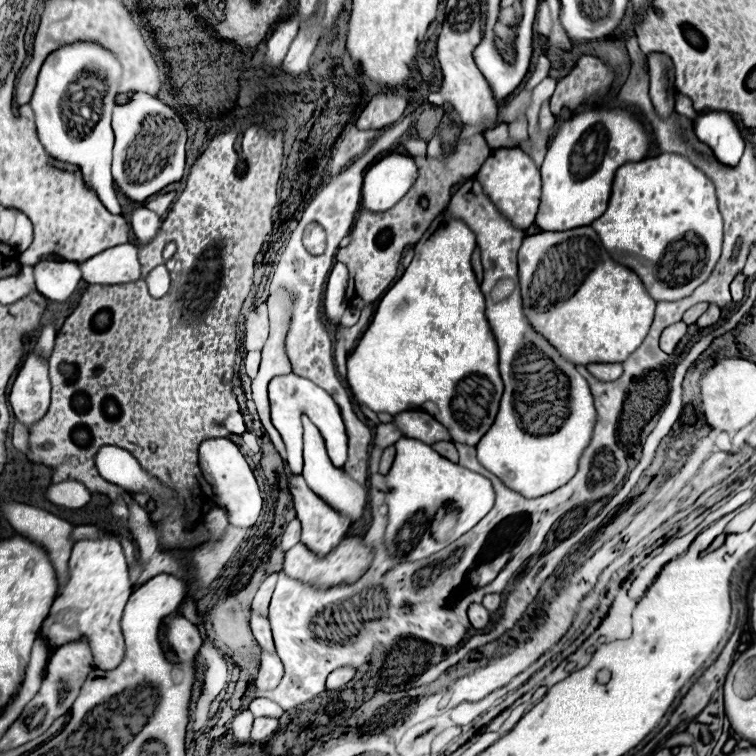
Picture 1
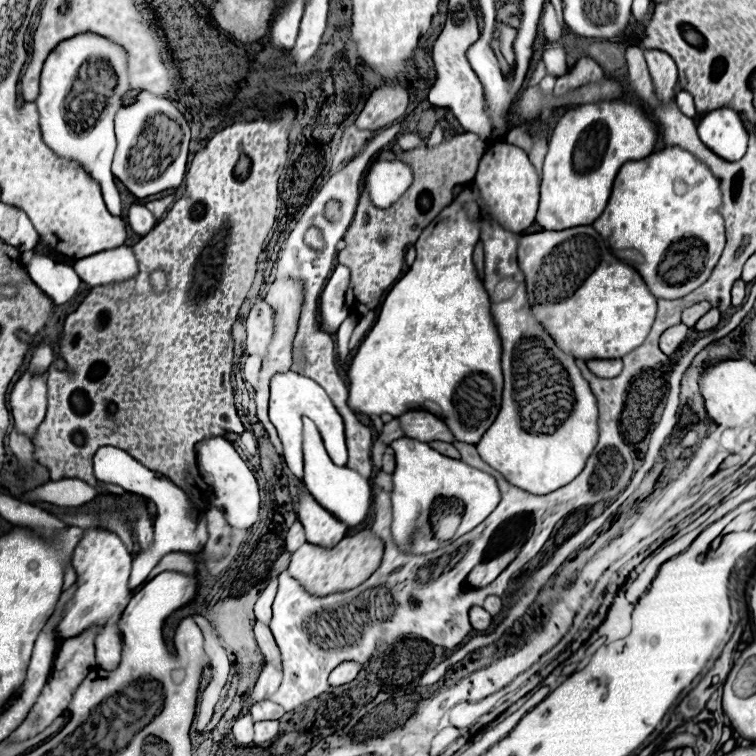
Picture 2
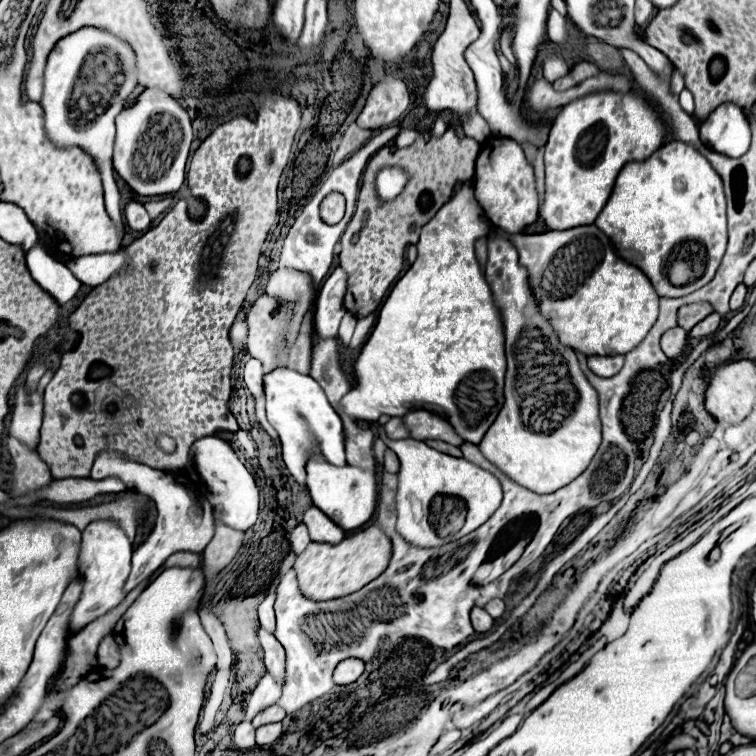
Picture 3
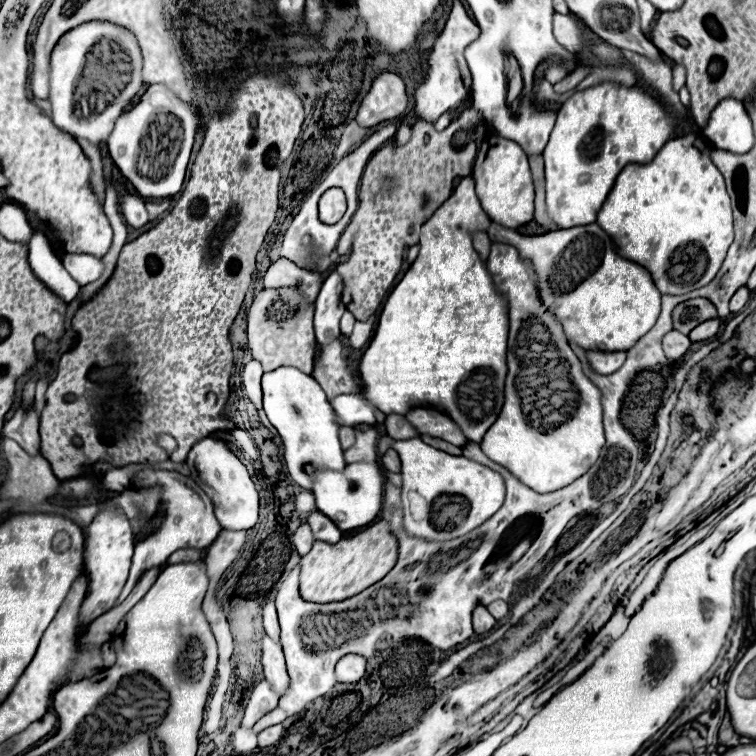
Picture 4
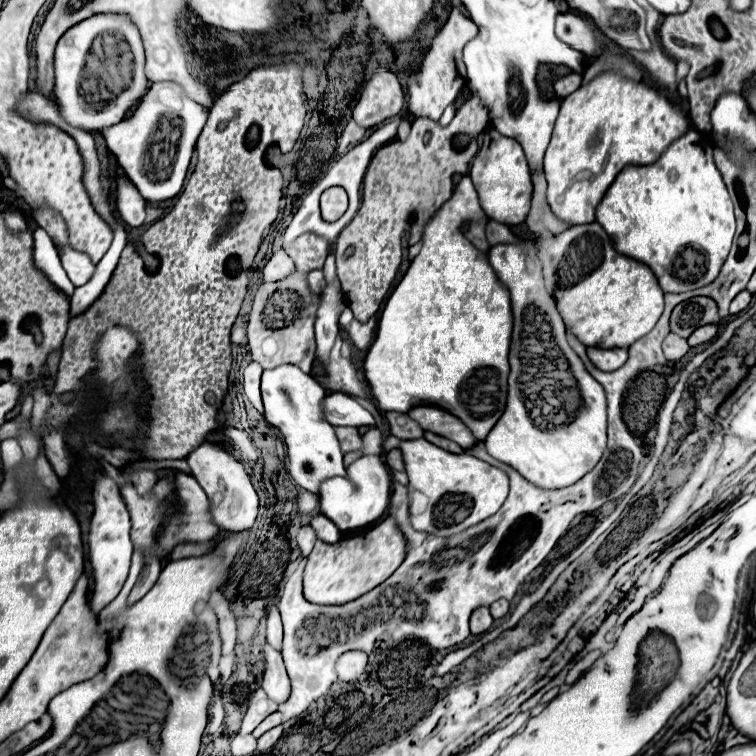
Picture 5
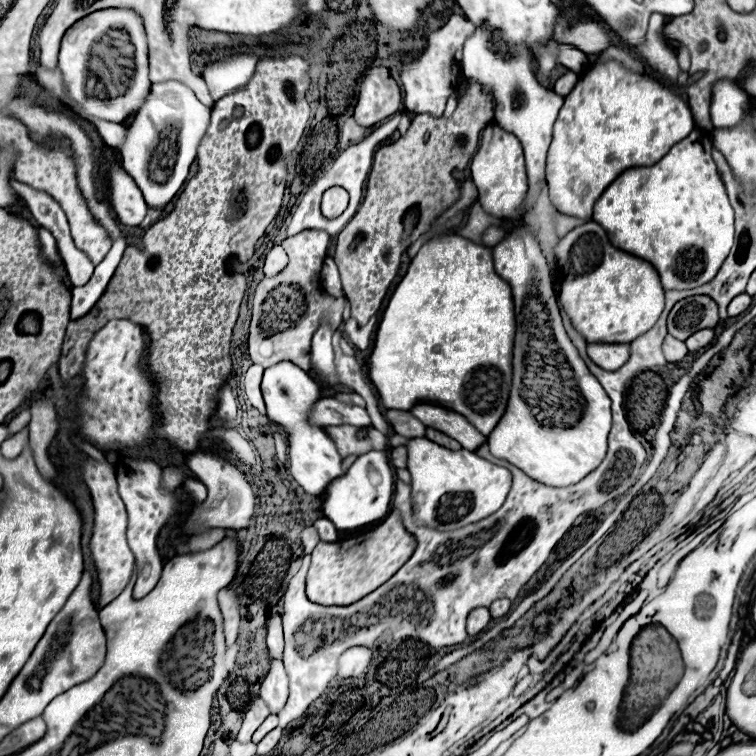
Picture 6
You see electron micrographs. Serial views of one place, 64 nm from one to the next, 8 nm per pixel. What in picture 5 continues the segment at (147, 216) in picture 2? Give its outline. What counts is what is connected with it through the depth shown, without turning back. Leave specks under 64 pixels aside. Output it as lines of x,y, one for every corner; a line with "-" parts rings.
118,180
118,196
116,196
116,206
120,218
128,226
142,226
146,218
146,200
140,196
140,192
128,182
128,180

